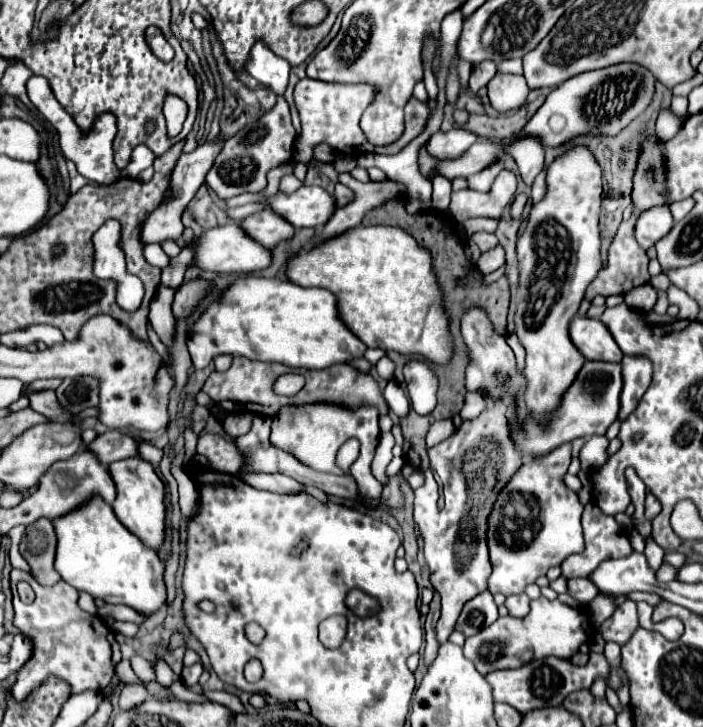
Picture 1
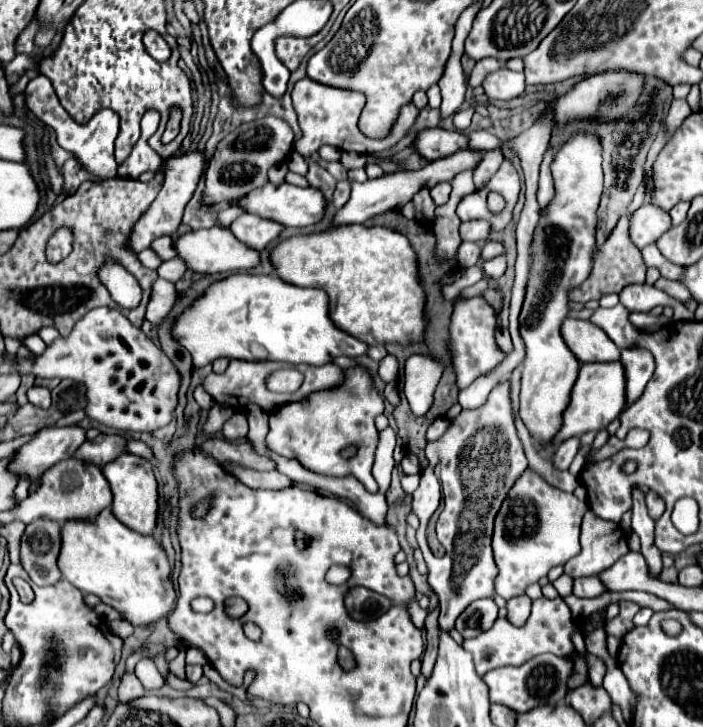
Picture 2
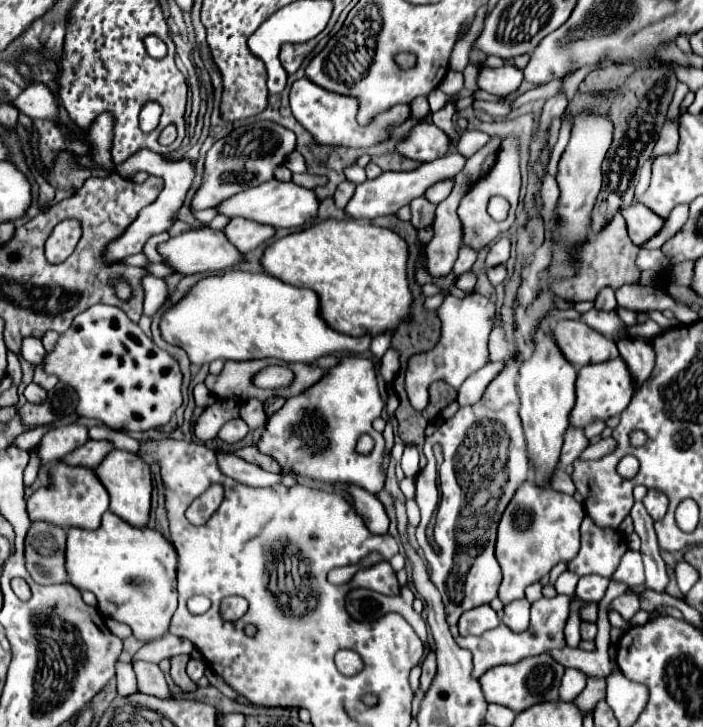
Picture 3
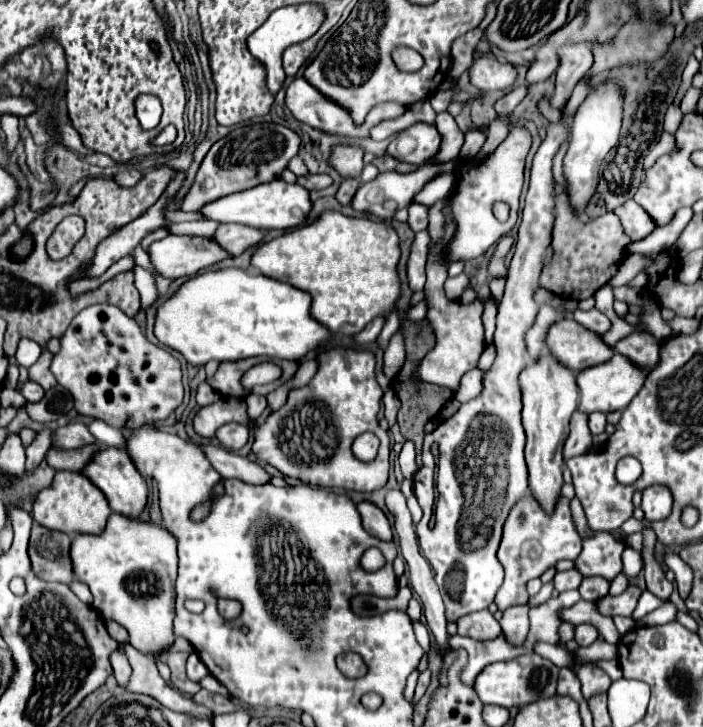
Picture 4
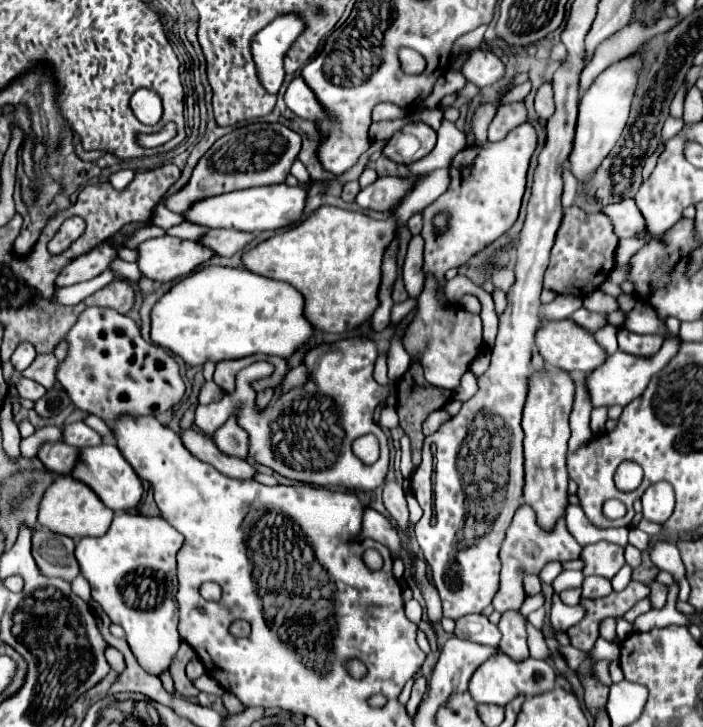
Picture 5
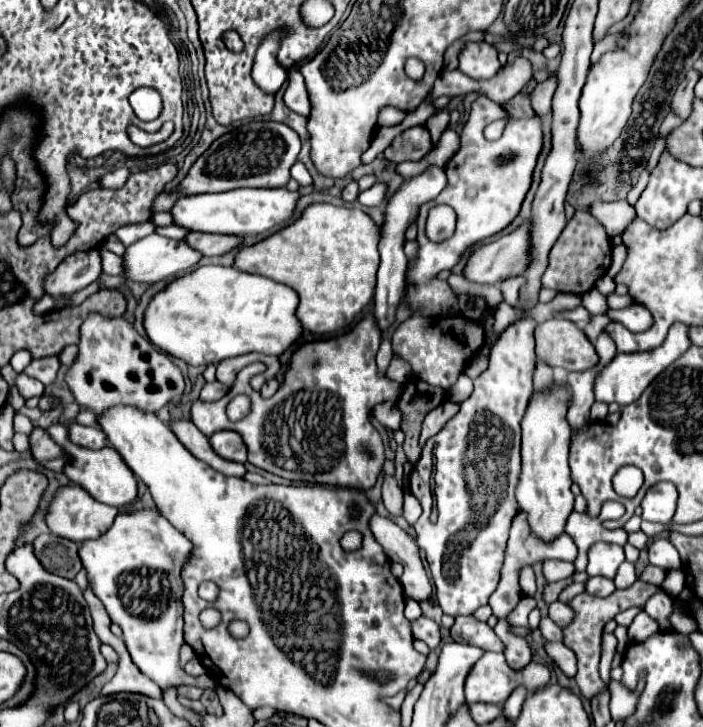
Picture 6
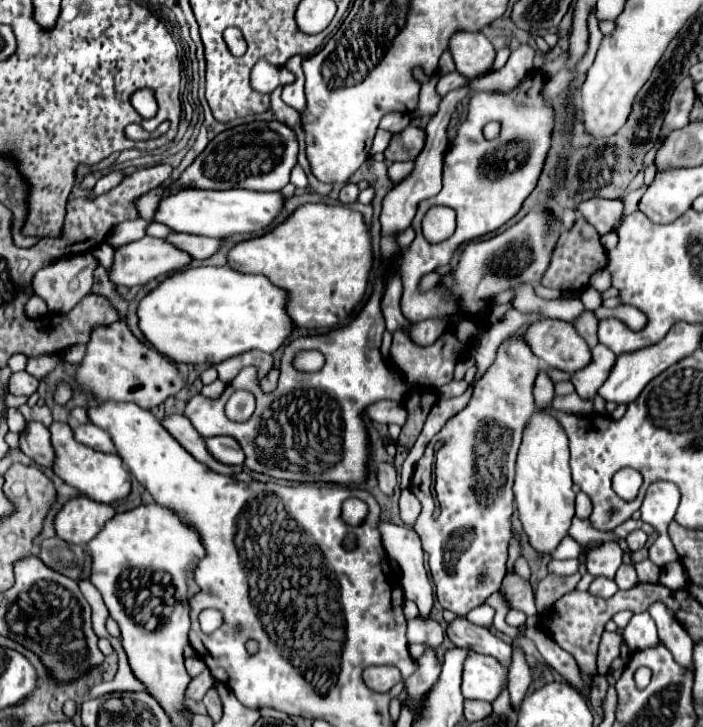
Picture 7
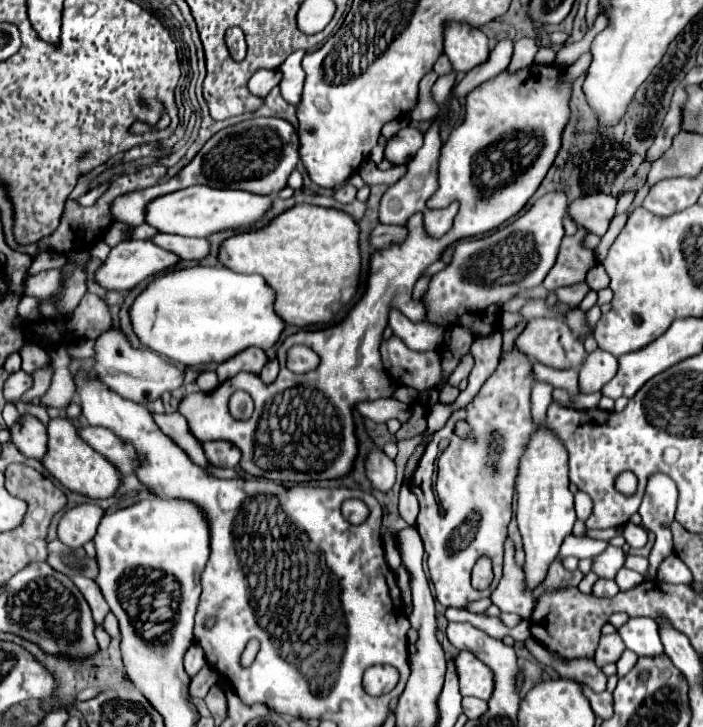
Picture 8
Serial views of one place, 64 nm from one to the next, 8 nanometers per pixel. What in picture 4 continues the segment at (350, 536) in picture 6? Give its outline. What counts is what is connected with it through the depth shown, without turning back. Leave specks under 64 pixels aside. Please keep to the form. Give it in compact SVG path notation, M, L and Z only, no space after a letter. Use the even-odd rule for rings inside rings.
M358 502L358 512L362 516L362 524L364 530L380 540L392 540L392 530L390 530L390 522L386 518L386 514L372 502Z

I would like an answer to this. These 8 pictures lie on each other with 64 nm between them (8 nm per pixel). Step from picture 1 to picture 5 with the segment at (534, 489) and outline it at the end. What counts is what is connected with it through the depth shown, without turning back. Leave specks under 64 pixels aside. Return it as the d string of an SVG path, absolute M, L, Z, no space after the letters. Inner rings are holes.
M578 380L576 382L576 400L574 400L574 408L570 414L570 428L572 428L572 436L568 440L570 454L576 452L578 448L582 448L592 438L590 410L592 410L592 404L588 400L588 392L584 388L584 382ZM522 504L514 518L512 524L508 526L506 538L502 542L500 548L500 560L502 560L502 572L500 572L500 590L494 596L494 610L498 610L500 614L504 614L506 610L518 610L524 600L526 600L526 592L524 592L524 576L528 574L540 574L540 570L548 564L548 562L564 562L564 560L574 560L580 556L582 546L576 542L576 538L568 532L566 528L566 518L560 518L554 528L544 530L540 528L540 524L536 524L536 512L532 512L532 508L528 508L528 504Z

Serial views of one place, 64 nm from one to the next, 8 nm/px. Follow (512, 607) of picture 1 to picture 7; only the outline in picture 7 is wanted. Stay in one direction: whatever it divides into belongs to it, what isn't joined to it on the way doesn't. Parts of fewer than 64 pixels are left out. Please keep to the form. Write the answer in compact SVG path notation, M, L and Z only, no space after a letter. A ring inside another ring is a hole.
M512 646L512 660L510 660L510 684L508 692L512 698L512 706L518 710L518 704L524 700L528 686L530 686L530 666L524 658L524 650L520 646Z

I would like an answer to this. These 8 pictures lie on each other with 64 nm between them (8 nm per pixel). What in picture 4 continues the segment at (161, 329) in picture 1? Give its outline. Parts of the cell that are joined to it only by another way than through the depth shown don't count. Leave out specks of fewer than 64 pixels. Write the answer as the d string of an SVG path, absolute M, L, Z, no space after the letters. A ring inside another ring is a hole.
M140 266L134 268L134 278L136 278L136 288L138 288L140 296L142 296L142 308L148 310L158 300L156 280L154 280L154 276L150 272L146 272Z

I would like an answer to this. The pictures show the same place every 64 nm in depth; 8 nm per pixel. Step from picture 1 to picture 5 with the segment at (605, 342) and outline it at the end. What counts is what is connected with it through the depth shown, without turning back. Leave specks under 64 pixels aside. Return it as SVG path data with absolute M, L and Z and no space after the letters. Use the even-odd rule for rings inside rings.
M572 318L566 320L552 320L546 322L538 332L536 332L536 348L538 352L544 356L548 366L554 368L562 368L566 372L592 372L594 368L598 368L600 364L604 364L604 360L608 358L608 354L604 352L604 348L596 342L594 334L580 328Z

